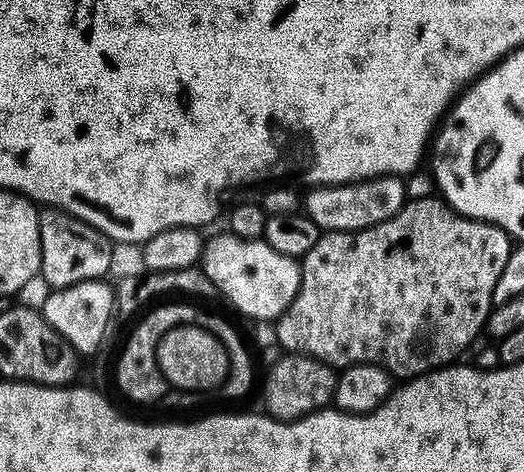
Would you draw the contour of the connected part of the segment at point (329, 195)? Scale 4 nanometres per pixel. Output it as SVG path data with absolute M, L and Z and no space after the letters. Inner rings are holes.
M386 176L370 178L363 182L347 182L339 186L317 186L303 198L303 213L312 220L318 231L362 230L379 224L395 212L399 212L407 201L405 186L400 177Z

